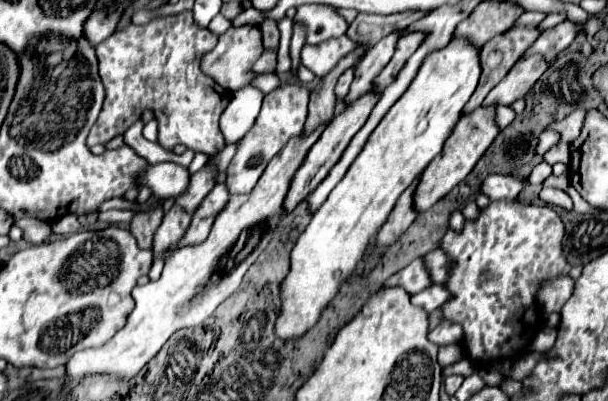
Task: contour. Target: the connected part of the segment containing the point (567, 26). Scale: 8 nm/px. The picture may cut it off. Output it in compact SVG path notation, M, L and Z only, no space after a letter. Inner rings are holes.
M564 20L554 28L544 30L540 38L524 52L522 58L528 58L528 54L542 54L544 58L548 58L548 62L554 62L556 56L574 42L574 36L578 30L582 30L582 24Z

